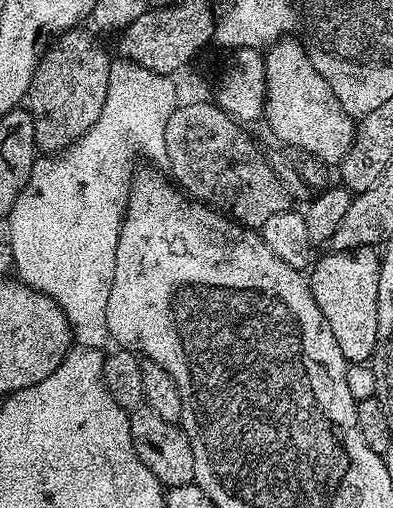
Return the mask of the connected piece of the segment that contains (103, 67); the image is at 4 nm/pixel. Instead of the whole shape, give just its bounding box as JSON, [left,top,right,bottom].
[29,29,113,153]

